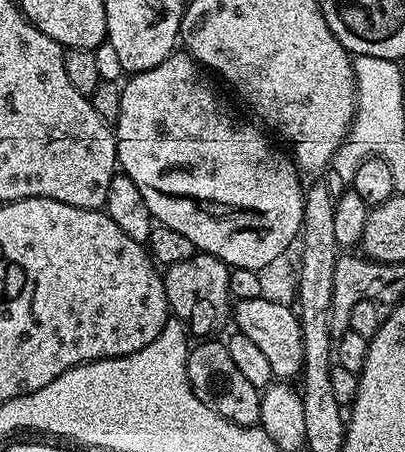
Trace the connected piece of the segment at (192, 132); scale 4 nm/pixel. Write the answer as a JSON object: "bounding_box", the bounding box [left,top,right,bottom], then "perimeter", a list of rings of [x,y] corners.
{"bounding_box":[113,53,305,271],"perimeter":[[[172,53],[156,68],[132,74],[126,80],[128,83],[124,85],[123,92],[119,95],[119,120],[113,123],[115,158],[122,174],[128,175],[133,185],[141,189],[141,197],[145,197],[145,205],[149,205],[149,213],[156,224],[178,231],[192,242],[196,252],[217,257],[221,262],[226,263],[228,268],[240,267],[250,271],[260,271],[267,268],[273,258],[288,254],[287,246],[291,242],[294,244],[300,234],[305,194],[304,185],[299,184],[301,172],[290,154],[282,155],[277,148],[271,147],[270,141],[266,139],[268,136],[254,122],[238,123],[233,116],[227,115],[226,109],[215,100],[214,89],[207,87],[202,74],[204,75],[204,72],[199,64],[186,53]]]}

